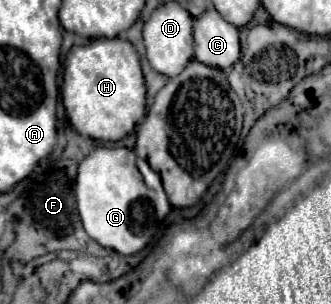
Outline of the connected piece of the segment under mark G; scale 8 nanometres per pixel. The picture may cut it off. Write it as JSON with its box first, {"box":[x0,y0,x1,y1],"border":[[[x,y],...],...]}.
{"box":[76,146,170,256],"border":[[[98,146],[94,148],[80,164],[78,164],[78,176],[76,176],[76,204],[78,214],[82,218],[86,234],[96,240],[104,248],[112,248],[124,256],[140,252],[150,240],[152,234],[156,234],[158,226],[170,212],[170,202],[164,194],[158,194],[156,190],[148,188],[142,180],[142,174],[136,168],[136,154],[128,148],[108,148]]]}

